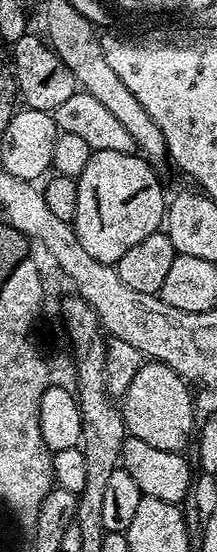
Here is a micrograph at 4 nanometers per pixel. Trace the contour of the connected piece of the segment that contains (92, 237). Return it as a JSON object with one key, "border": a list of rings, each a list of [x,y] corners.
{"border":[[[94,151],[86,161],[86,169],[76,180],[78,209],[74,226],[78,241],[90,257],[114,265],[138,241],[161,230],[166,218],[166,194],[152,171],[153,164],[139,153]]]}

